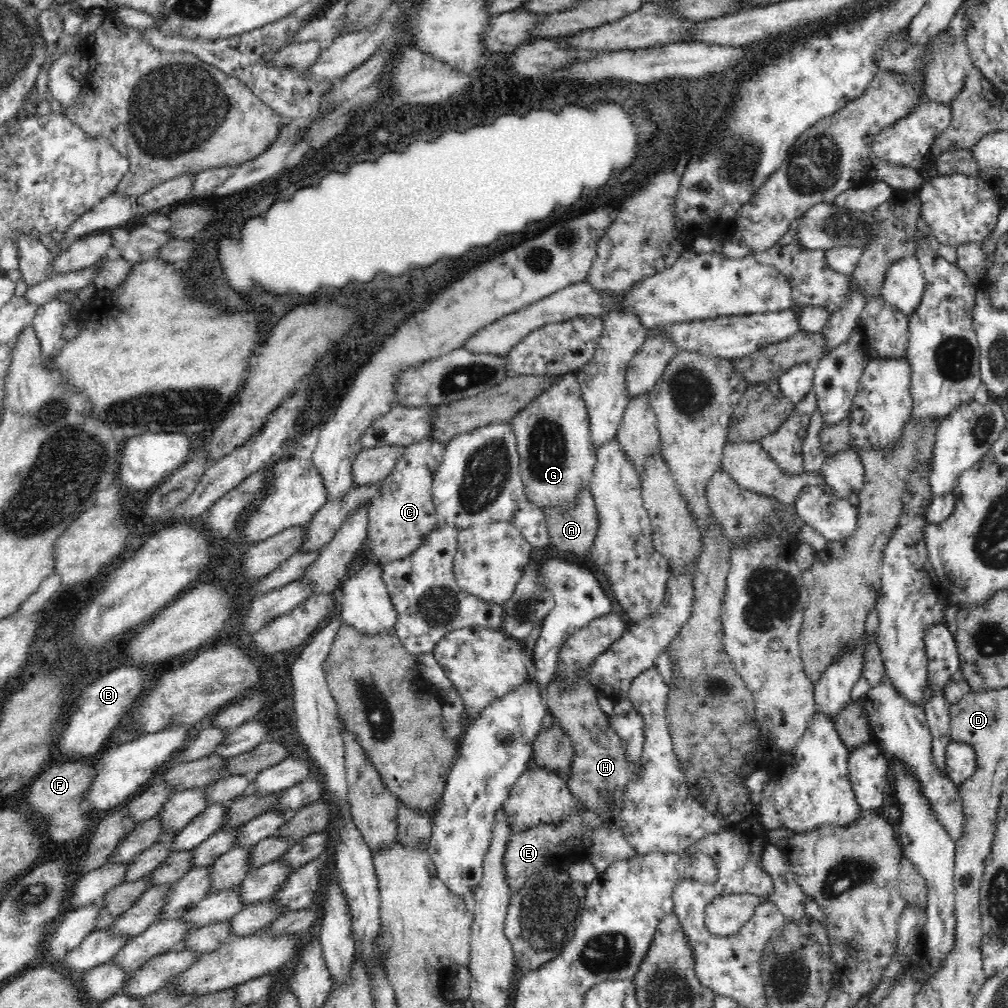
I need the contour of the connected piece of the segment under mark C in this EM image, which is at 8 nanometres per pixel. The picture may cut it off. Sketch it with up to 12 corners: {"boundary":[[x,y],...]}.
{"boundary":[[445,444],[404,447],[369,506],[381,566],[408,558],[437,525],[432,484]]}

